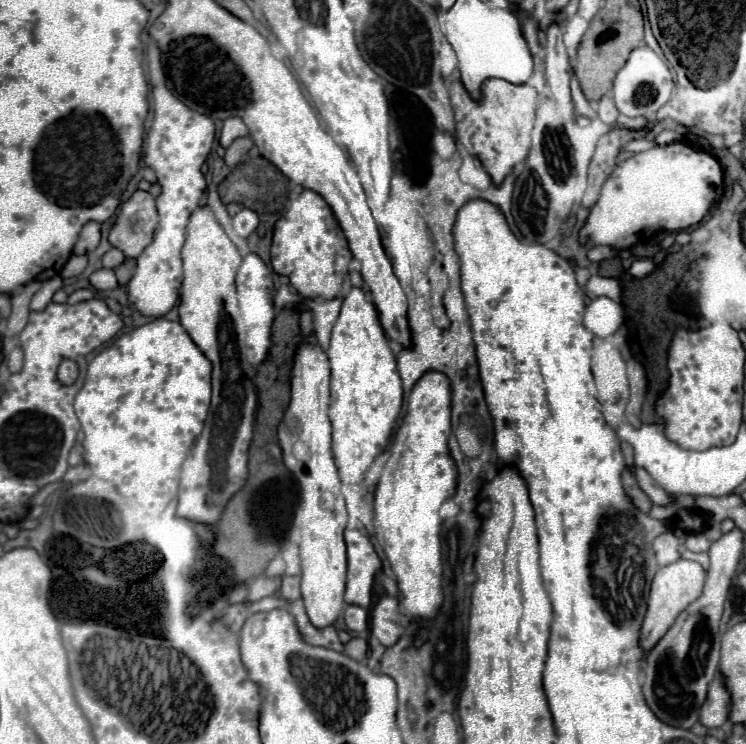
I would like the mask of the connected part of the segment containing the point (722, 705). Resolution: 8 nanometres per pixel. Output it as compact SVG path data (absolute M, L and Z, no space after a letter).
M716 678L708 688L708 698L704 706L700 708L700 722L706 728L720 728L724 722L728 722L730 712L730 696L724 688L722 680Z

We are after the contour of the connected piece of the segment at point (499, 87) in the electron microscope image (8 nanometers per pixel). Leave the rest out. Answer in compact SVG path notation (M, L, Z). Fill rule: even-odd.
M456 78L450 88L450 100L452 100L452 110L454 110L454 118L456 118L456 140L458 144L462 144L472 156L478 156L478 160L482 162L484 170L490 174L494 184L500 184L506 174L513 173L518 178L518 172L522 170L522 166L526 164L528 154L530 154L530 132L534 126L534 116L536 116L536 106L538 106L538 96L536 90L528 84L512 84L500 78L488 78L484 80L484 84L480 86L480 100L474 100L470 96L470 92L464 88L462 80Z

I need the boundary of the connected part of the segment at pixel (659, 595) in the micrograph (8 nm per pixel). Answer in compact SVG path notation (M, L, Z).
M678 560L674 564L668 564L664 568L660 568L650 584L650 598L648 598L648 610L640 628L640 638L638 638L638 646L642 648L644 654L648 654L664 636L664 632L668 632L668 628L674 624L676 616L688 606L692 604L692 600L696 600L704 588L706 582L706 572L698 562L692 560Z

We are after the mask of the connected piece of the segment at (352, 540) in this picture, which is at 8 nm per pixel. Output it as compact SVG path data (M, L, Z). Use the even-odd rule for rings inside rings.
M346 530L344 534L348 548L348 580L346 580L346 604L370 608L372 586L376 576L382 572L382 562L366 534L360 530Z

